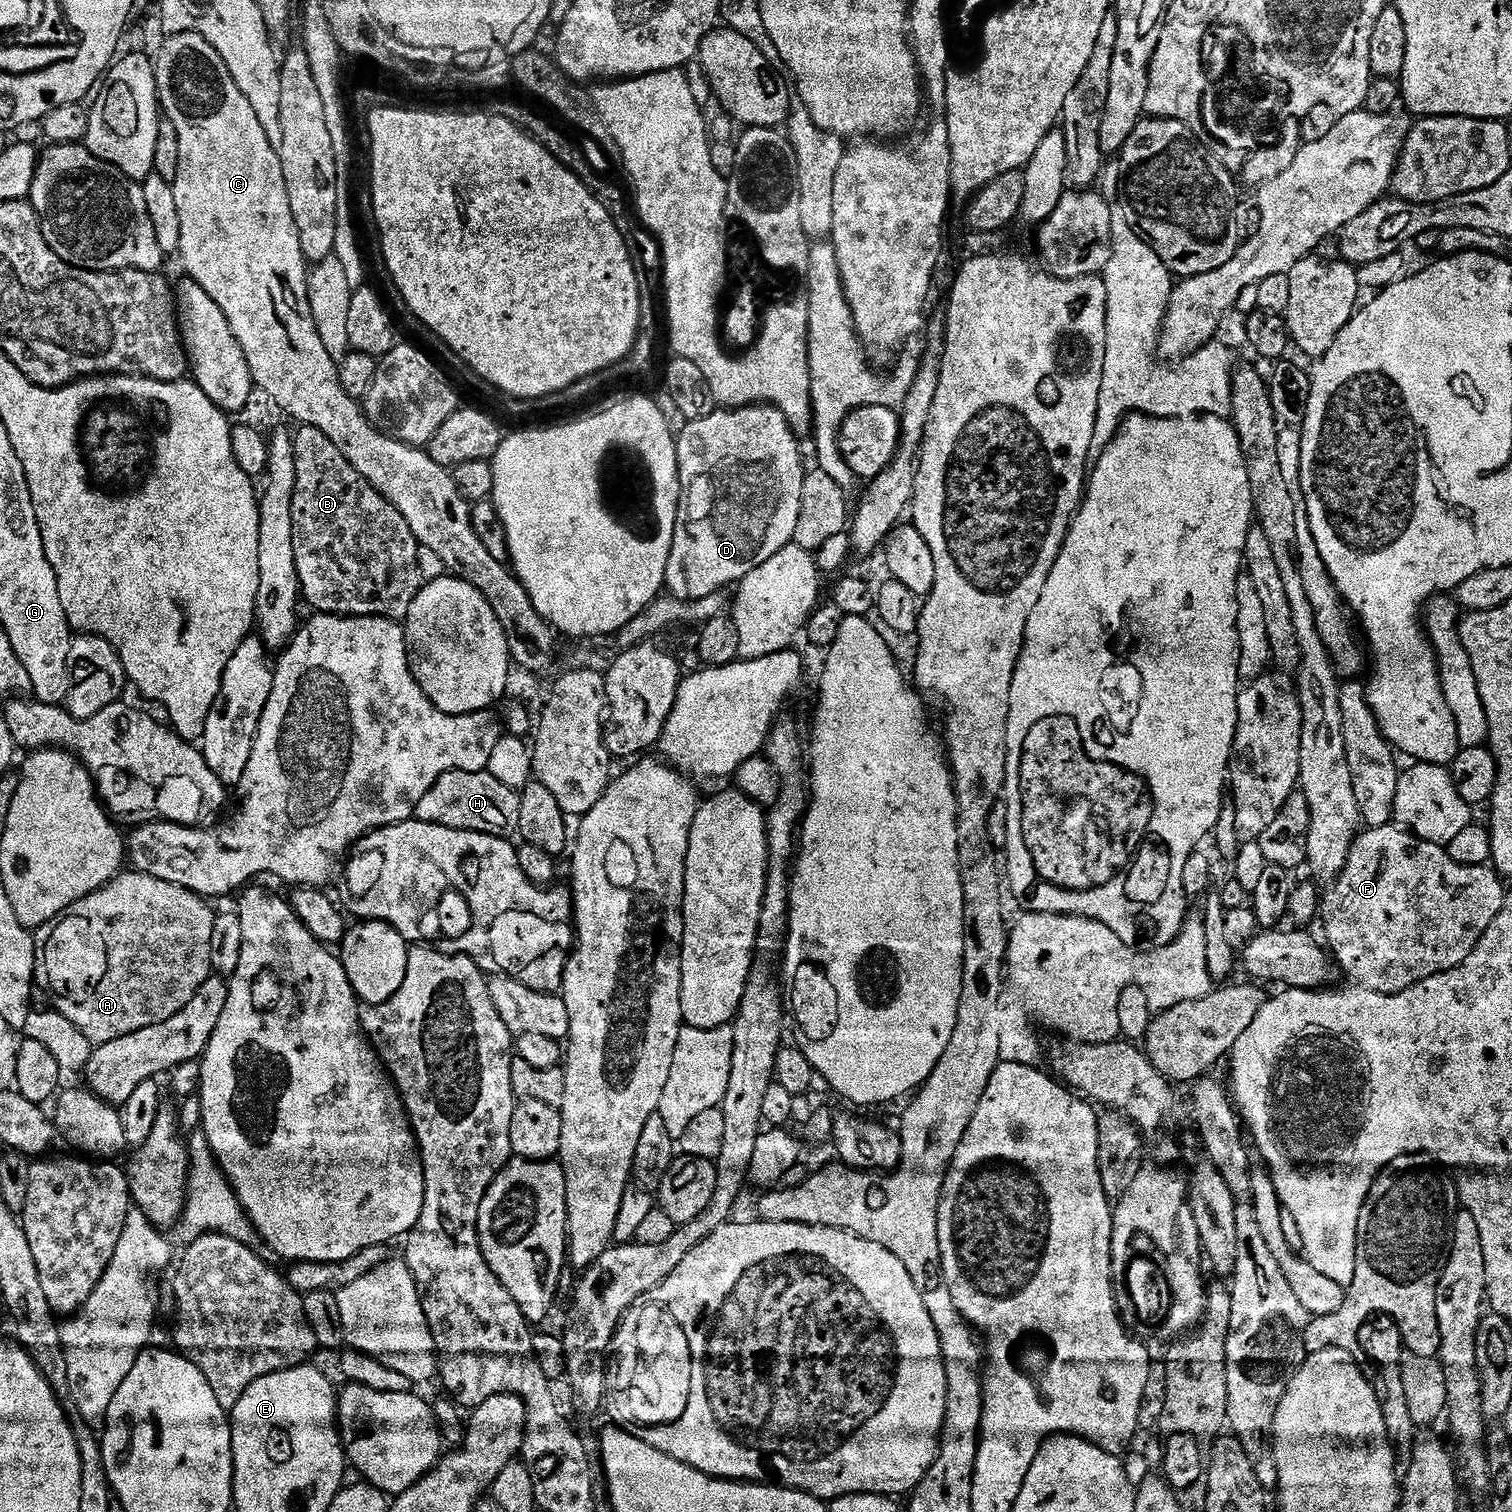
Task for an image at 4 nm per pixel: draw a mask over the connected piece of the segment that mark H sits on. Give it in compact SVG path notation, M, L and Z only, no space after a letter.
M488 771L447 772L426 790L426 798L418 802L415 819L427 824L441 824L465 832L481 832L491 836L512 838L520 831L520 792L502 786Z

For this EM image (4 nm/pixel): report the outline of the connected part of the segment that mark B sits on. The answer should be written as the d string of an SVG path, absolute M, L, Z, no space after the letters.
M300 426L295 429L294 462L296 463L296 489L294 490L294 502L292 503L294 562L300 579L300 590L306 604L316 608L312 610L317 613L330 616L384 616L387 620L403 621L408 615L414 598L420 593L422 587L422 577L418 566L418 554L421 547L416 543L406 518L402 518L402 514L398 514L395 506L374 485L366 482L366 478L362 478L362 474L358 474L358 470L354 470L354 466L350 466L350 462L342 454L342 450L338 450L338 446L334 446L334 442L330 442L330 438L326 438L326 434L322 434L322 430L307 426Z

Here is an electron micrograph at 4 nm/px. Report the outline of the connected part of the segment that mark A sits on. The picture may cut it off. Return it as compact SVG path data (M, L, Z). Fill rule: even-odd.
M135 870L121 871L120 875L111 880L106 887L92 892L86 898L71 904L64 912L60 912L50 922L35 929L36 937L36 984L48 991L52 999L51 1007L62 1013L89 1038L93 1046L99 1046L106 1042L114 1042L126 1034L134 1034L138 1030L146 1030L146 1026L158 1026L158 1022L166 1022L166 1018L174 1018L198 994L198 990L206 983L208 977L213 975L210 962L210 938L214 935L214 918L216 912L208 909L209 901L183 888L177 884L171 884L165 880L154 878L145 872Z

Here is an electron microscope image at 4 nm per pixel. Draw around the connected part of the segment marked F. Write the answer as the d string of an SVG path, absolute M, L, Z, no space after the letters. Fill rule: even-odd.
M1391 823L1381 828L1368 828L1357 835L1348 855L1346 866L1329 887L1333 888L1328 893L1326 891L1323 893L1318 916L1320 920L1324 919L1325 937L1323 936L1323 939L1326 941L1327 951L1334 957L1338 968L1338 963L1340 963L1341 970L1352 979L1349 981L1353 985L1369 988L1382 994L1398 994L1434 974L1453 971L1459 964L1466 962L1466 958L1470 958L1470 954L1478 946L1482 934L1486 934L1486 930L1490 930L1490 922L1494 922L1494 918L1498 918L1498 914L1502 910L1506 895L1504 884L1505 881L1497 876L1491 867L1483 864L1462 866L1458 862L1454 862L1454 858L1450 858L1447 847L1431 844L1430 841L1423 840L1405 827Z

